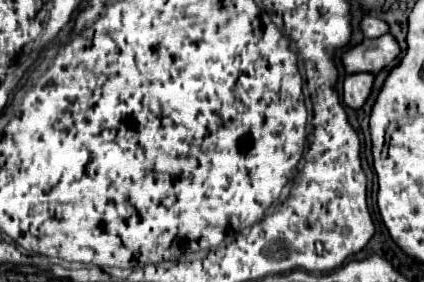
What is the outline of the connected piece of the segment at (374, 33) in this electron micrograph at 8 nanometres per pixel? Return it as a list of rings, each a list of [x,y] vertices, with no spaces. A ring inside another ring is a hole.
[[[363,17],[359,29],[365,37],[379,37],[379,35],[385,35],[389,31],[387,23],[381,19],[375,19],[375,17]]]

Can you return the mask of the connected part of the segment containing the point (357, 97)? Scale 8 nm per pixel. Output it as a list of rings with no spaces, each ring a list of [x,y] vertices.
[[[355,73],[347,75],[343,79],[343,103],[351,109],[359,109],[373,85],[373,75],[371,73]]]

